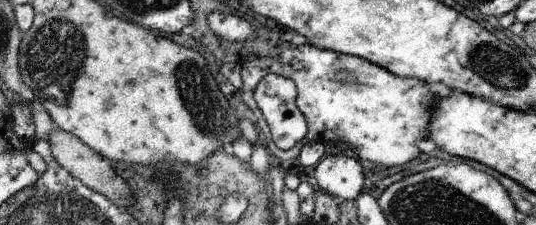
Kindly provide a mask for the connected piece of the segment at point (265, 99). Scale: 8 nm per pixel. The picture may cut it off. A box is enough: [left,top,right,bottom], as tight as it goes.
[253,74,308,151]

